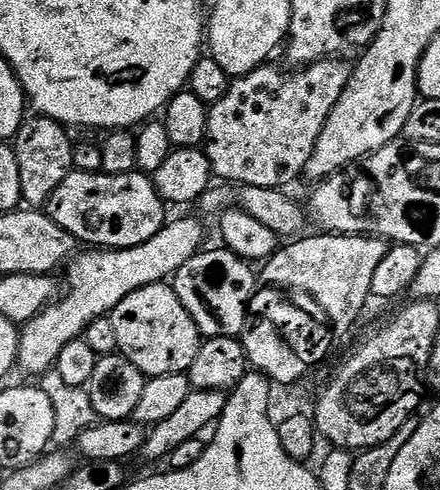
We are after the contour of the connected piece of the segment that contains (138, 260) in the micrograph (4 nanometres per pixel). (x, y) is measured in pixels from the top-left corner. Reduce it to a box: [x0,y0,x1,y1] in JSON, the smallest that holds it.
[17,219,203,377]

